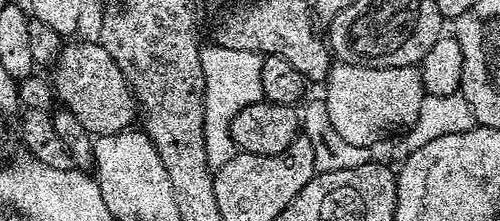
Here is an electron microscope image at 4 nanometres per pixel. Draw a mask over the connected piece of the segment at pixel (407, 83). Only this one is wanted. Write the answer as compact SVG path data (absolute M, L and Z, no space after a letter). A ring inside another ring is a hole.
M337 61L330 64L323 88L323 100L327 103L327 115L331 115L331 127L335 127L335 131L339 131L340 137L347 139L347 143L364 149L413 125L419 115L419 103L423 103L427 96L420 71L415 65L367 67Z

